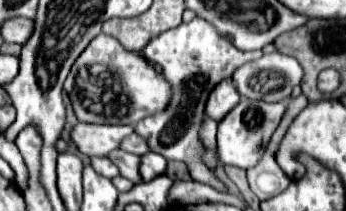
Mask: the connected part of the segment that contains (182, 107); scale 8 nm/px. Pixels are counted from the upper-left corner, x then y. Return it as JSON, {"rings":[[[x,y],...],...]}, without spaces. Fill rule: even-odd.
{"rings":[[[193,19],[189,23],[181,23],[175,29],[169,29],[155,37],[145,49],[143,55],[161,67],[163,75],[167,81],[173,85],[173,99],[169,107],[157,115],[145,117],[137,127],[135,133],[143,137],[149,145],[149,151],[159,153],[167,161],[183,161],[189,165],[191,179],[211,185],[213,189],[227,193],[227,185],[215,177],[201,161],[201,143],[199,143],[199,127],[203,123],[203,113],[205,113],[205,103],[209,97],[209,91],[223,79],[231,77],[237,67],[243,63],[249,63],[253,59],[259,59],[263,53],[261,51],[251,51],[243,53],[237,51],[237,47],[227,41],[227,37],[219,35],[207,21]]]}

